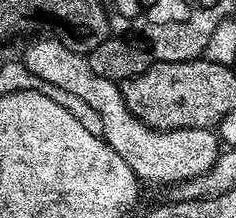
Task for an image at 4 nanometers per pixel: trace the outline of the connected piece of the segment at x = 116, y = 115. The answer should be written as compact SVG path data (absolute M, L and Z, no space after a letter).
M34 37L27 43L30 44L23 49L20 62L37 77L39 84L55 86L90 105L103 121L101 137L108 146L116 149L116 153L120 153L120 157L124 157L124 161L128 161L132 173L136 173L143 184L155 183L158 187L166 187L169 183L177 185L210 172L220 154L220 140L211 128L153 131L131 113L119 84L108 77L100 77L100 73L92 73L87 56L49 37Z

